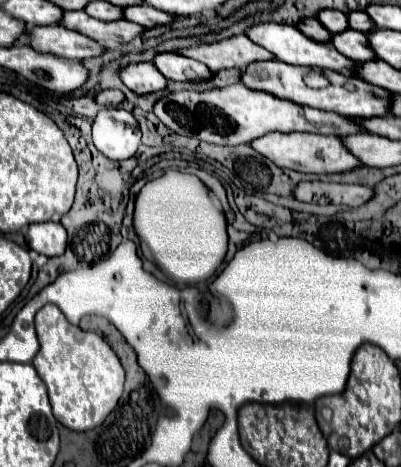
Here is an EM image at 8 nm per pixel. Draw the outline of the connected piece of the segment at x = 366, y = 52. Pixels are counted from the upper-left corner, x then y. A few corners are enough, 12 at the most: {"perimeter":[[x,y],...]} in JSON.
{"perimeter":[[361,31],[333,35],[333,47],[359,63],[377,59]]}

